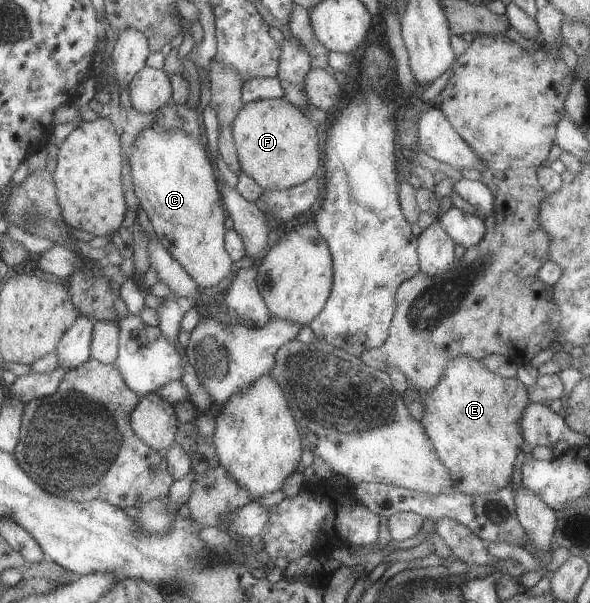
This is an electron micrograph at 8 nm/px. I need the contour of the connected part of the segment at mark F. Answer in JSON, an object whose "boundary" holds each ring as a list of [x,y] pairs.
{"boundary":[[[283,98],[244,103],[230,125],[240,172],[249,176],[264,192],[284,190],[320,174],[320,148],[318,147],[316,125],[292,103]]]}

